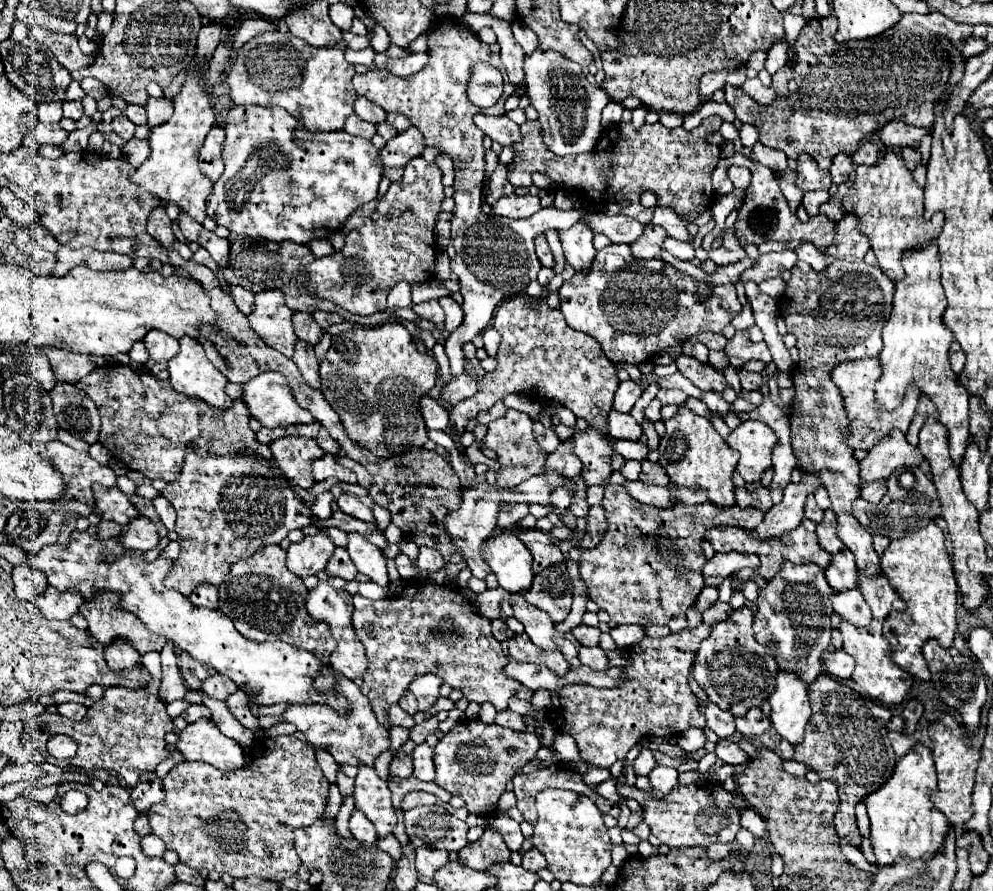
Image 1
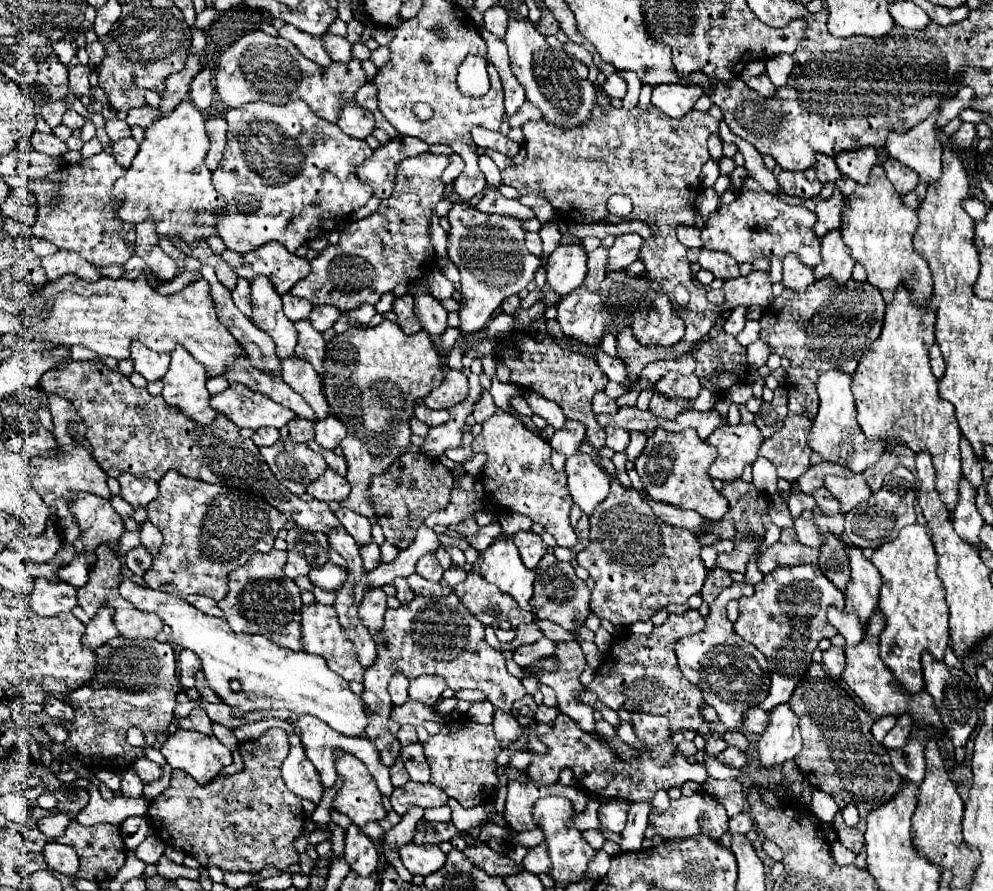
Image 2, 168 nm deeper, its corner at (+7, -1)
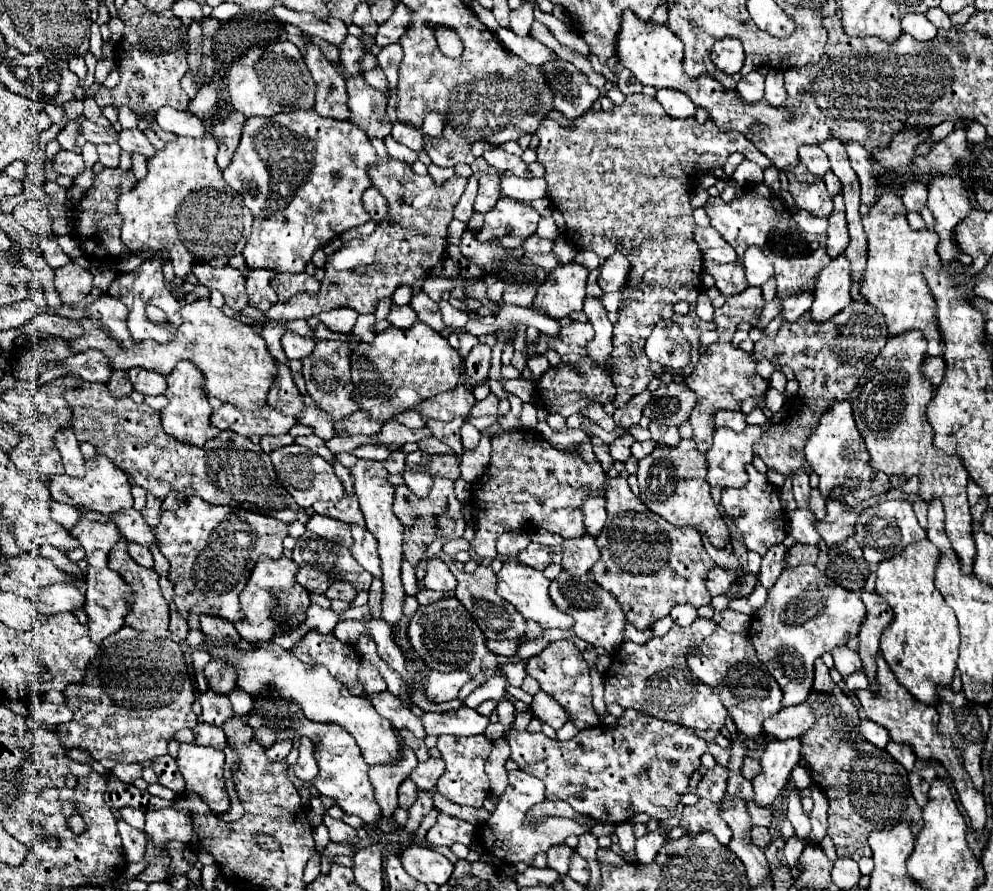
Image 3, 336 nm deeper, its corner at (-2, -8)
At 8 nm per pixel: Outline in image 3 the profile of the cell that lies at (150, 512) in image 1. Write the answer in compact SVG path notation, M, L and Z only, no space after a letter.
M128 542L128 552L130 552L130 556L134 558L134 562L138 562L140 566L152 568L154 560L152 560L152 554L150 554L150 550L148 550L146 546L138 546L138 544L134 544L134 542Z

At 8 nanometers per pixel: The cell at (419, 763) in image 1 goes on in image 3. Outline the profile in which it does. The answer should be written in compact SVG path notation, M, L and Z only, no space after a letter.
M428 758L426 762L418 764L418 768L410 774L410 778L420 790L434 790L442 772L444 772L444 762L436 758Z

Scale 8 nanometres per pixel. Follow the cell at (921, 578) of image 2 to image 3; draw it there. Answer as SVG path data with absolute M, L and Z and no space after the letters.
M930 540L910 544L902 554L884 560L876 570L876 592L894 610L892 624L884 630L880 652L896 680L920 702L938 704L938 686L950 686L958 660L958 622L934 586L938 548Z

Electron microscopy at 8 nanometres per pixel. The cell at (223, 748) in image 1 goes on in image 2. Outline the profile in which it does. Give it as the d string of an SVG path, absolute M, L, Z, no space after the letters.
M177 729L175 733L169 735L169 739L163 743L161 747L161 753L165 757L165 761L173 767L173 769L183 769L187 771L195 781L199 783L207 783L211 781L215 775L221 773L223 767L231 765L233 763L233 757L231 757L231 751L221 745L217 741L217 737L213 735L203 735L203 733L197 733L197 731L185 731L185 729Z

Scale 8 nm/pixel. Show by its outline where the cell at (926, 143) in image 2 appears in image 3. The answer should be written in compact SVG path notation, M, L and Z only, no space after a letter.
M930 176L928 208L934 214L934 232L938 234L938 256L942 262L958 258L954 254L954 226L972 210L968 192L958 176Z

